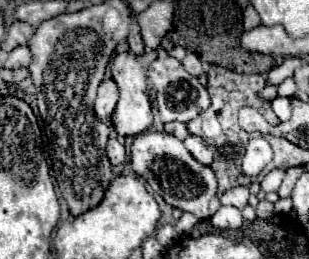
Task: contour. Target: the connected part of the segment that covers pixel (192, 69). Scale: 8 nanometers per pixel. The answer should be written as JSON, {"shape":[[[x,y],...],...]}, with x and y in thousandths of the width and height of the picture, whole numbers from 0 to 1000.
{"shape":[[[608,201],[608,208],[602,208],[602,224],[589,232],[589,247],[595,247],[595,263],[602,263],[621,293],[647,293],[647,286],[660,286],[654,239],[647,239],[647,232],[641,232],[641,216],[634,216],[634,208],[621,208],[621,201]]]}

